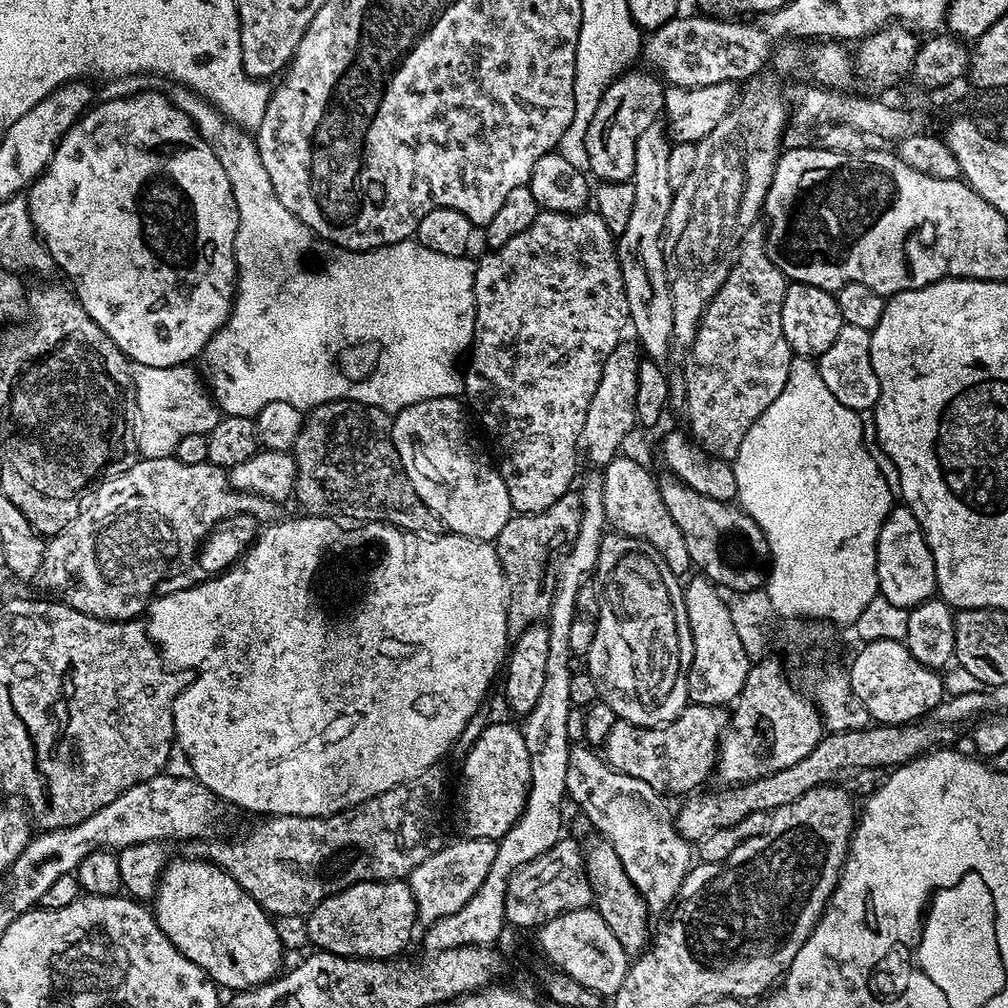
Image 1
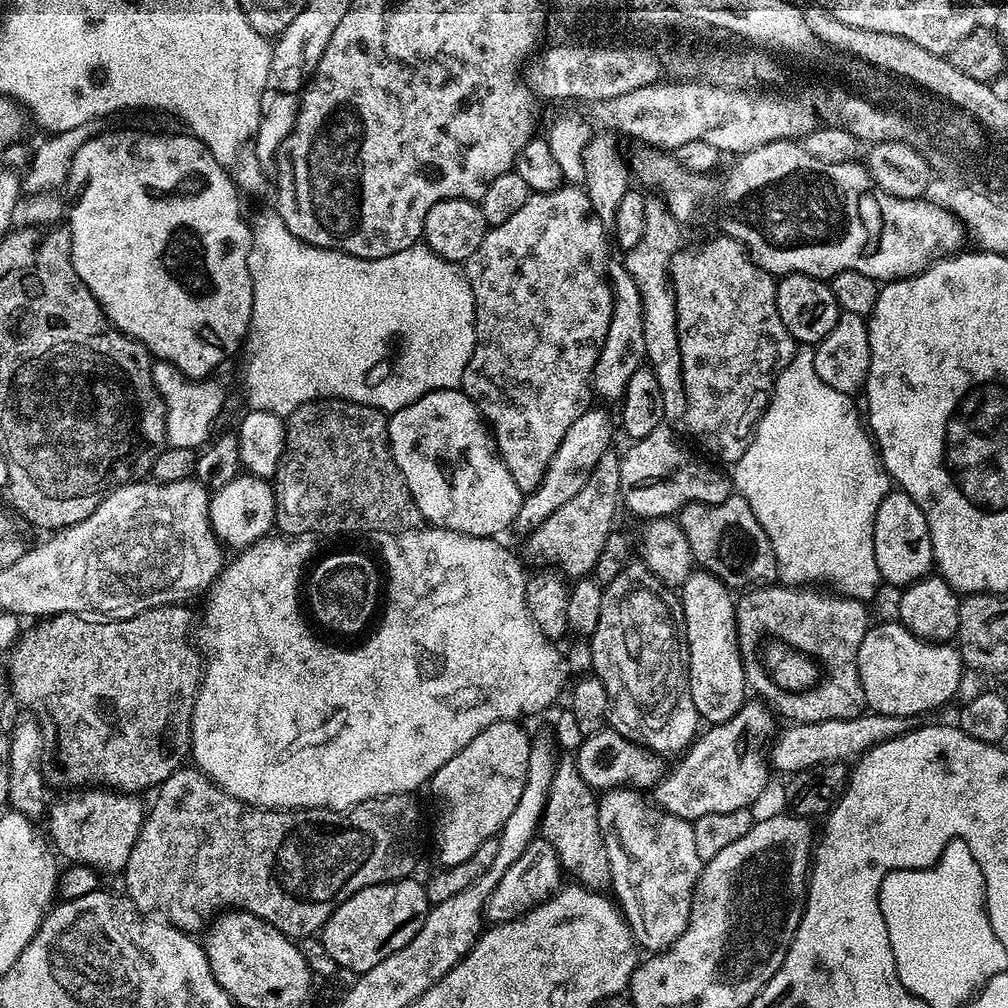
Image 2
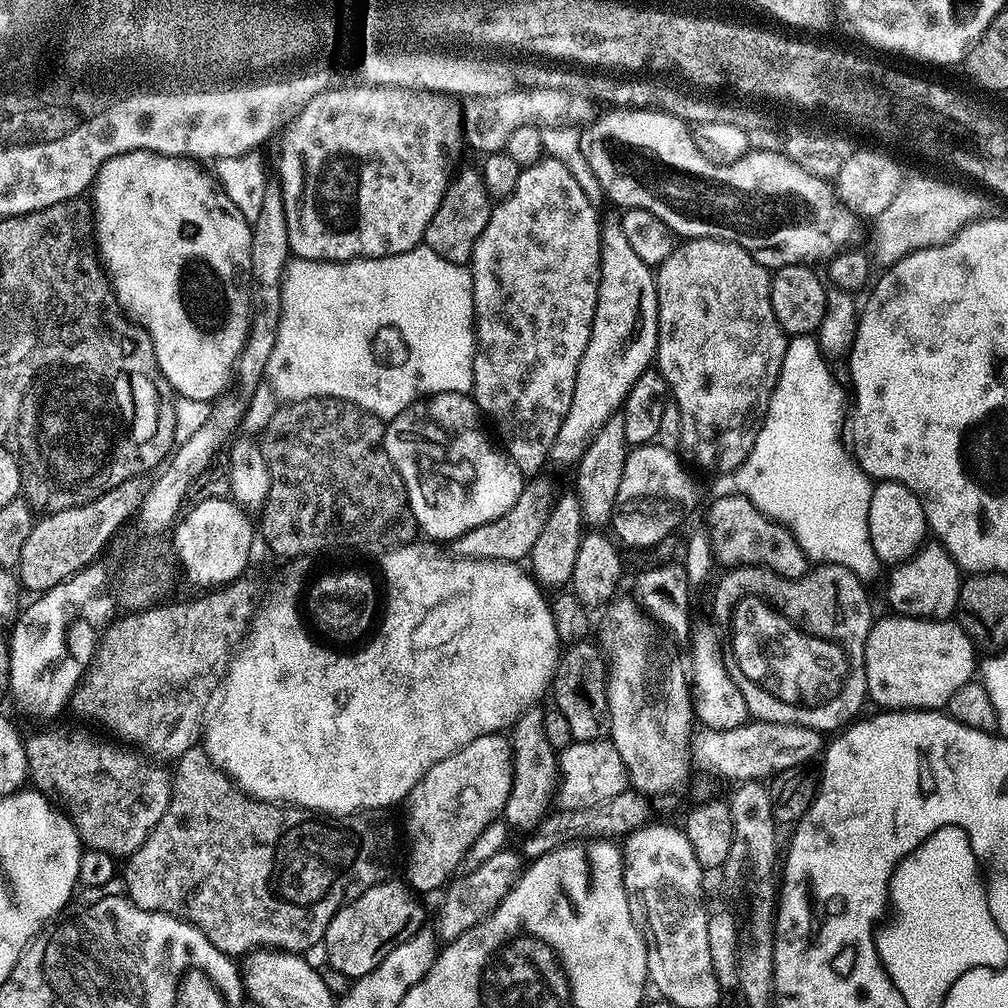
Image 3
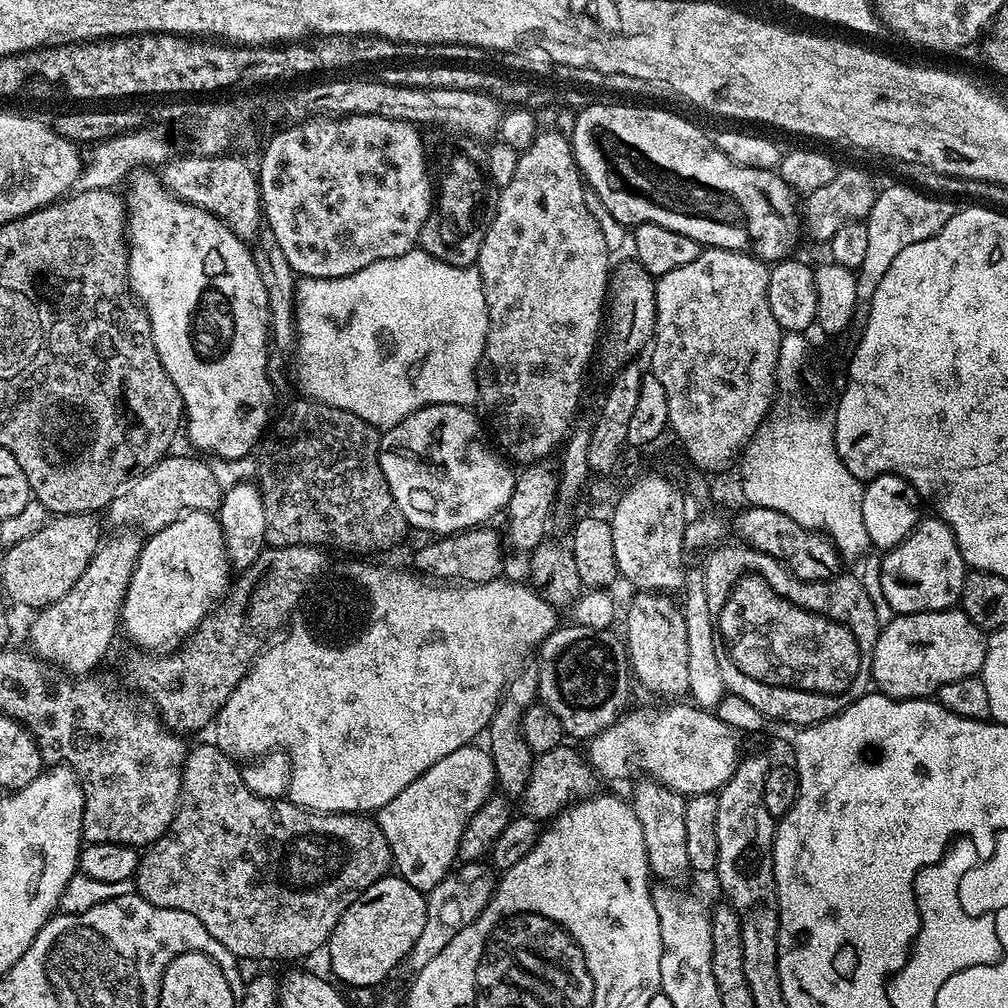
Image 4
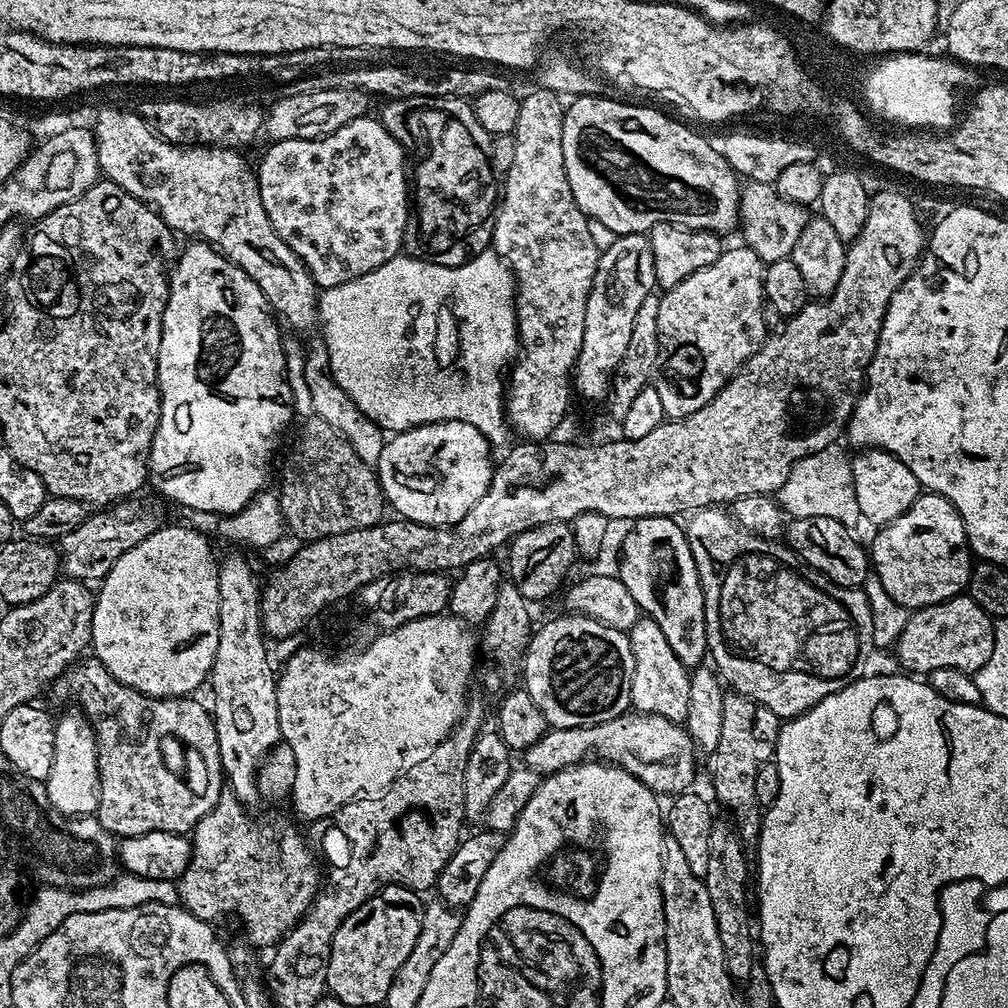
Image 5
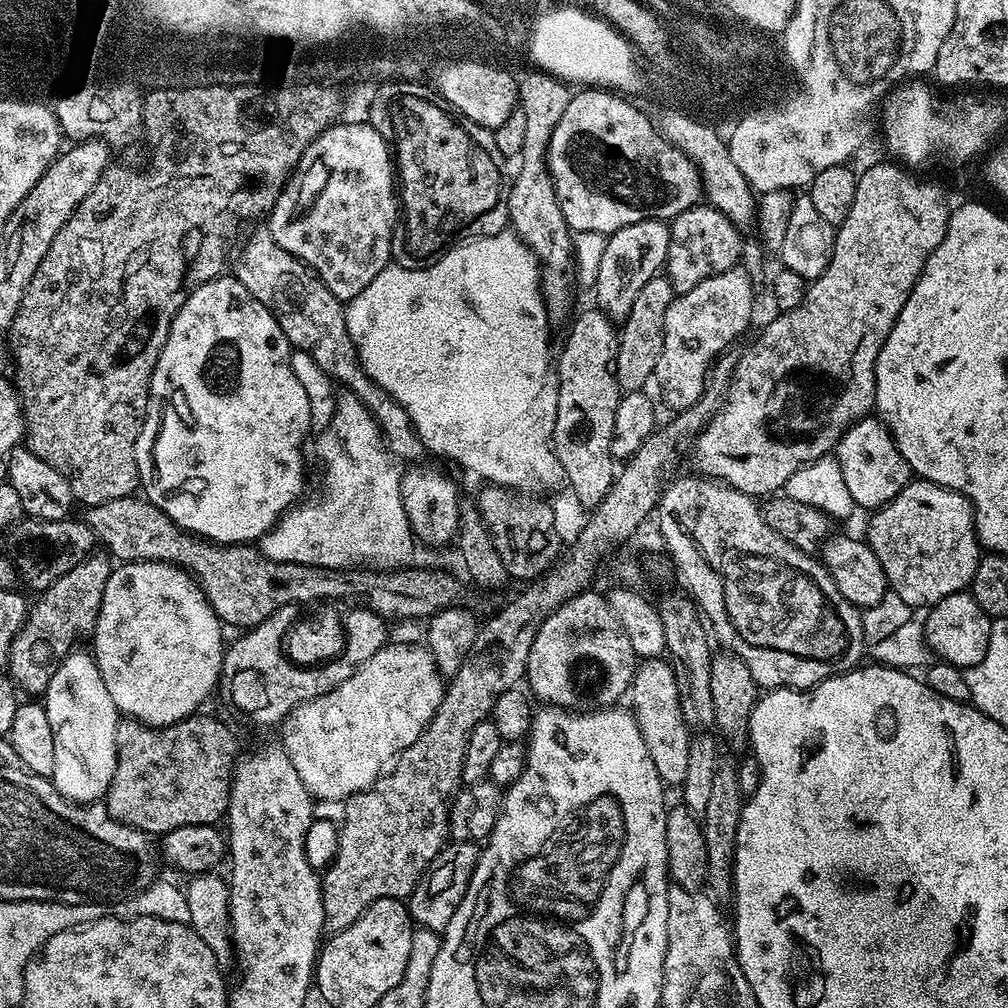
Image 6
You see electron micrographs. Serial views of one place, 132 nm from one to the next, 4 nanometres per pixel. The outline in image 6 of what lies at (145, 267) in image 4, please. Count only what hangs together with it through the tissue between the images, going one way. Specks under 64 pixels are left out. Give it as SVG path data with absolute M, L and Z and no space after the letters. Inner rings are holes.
M225 274L223 276L217 276L215 280L206 282L190 292L184 305L177 310L176 316L173 318L172 325L168 331L166 342L162 346L162 354L152 371L152 381L148 384L148 410L144 413L144 424L140 427L140 433L134 446L134 458L136 459L136 469L140 475L139 487L142 489L143 499L147 500L149 504L158 506L158 510L166 513L179 528L185 528L187 532L192 533L193 536L201 536L203 540L213 540L215 544L252 544L253 542L259 542L279 522L281 516L301 499L299 496L304 492L304 439L308 436L308 428L311 429L312 427L310 401L306 399L306 390L302 390L301 384L298 383L298 378L294 378L290 345L286 334L282 334L282 326L278 326L276 316L270 314L270 310L266 310L266 306L262 306L262 302L258 302L258 298L254 298L254 294L250 294L250 290L246 290L246 286L242 286L242 282L237 280L235 275Z

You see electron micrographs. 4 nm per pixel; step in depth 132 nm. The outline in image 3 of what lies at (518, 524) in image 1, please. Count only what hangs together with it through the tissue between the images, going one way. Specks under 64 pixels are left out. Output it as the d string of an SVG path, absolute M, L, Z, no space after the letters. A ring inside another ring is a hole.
M617 414L608 419L602 430L598 430L575 469L574 494L580 499L580 519L589 529L600 530L604 528L603 524L611 525L612 511L616 507L616 495L622 483L623 467L626 466L629 451L626 434L622 430L622 415Z

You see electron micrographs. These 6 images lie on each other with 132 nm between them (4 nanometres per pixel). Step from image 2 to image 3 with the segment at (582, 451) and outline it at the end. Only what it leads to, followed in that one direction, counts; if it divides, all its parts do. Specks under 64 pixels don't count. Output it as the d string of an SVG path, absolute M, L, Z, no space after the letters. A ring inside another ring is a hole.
M532 478L525 483L518 502L514 502L514 506L510 506L510 510L506 510L502 518L486 522L451 541L451 551L459 557L472 560L520 562L523 561L523 556L524 559L531 557L534 542L538 542L538 534L542 534L542 526L546 526L553 505L558 499L557 493L552 493L551 482L540 479Z

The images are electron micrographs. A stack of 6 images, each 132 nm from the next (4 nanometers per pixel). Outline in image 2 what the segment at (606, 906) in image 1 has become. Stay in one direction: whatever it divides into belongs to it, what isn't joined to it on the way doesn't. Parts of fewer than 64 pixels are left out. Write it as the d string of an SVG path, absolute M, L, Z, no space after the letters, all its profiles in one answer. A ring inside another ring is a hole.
M561 759L554 770L550 790L546 798L544 816L540 819L539 835L554 846L563 871L573 872L575 879L585 888L604 890L612 883L610 858L606 854L604 833L600 831L597 793L578 774L575 759Z

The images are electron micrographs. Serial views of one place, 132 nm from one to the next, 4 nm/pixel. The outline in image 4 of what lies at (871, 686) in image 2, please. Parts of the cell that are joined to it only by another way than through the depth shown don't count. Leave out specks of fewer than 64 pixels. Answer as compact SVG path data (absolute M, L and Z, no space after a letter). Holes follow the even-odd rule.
M959 607L937 612L896 614L876 633L872 655L872 684L895 700L932 698L944 683L979 673L986 658L985 629L980 628Z

